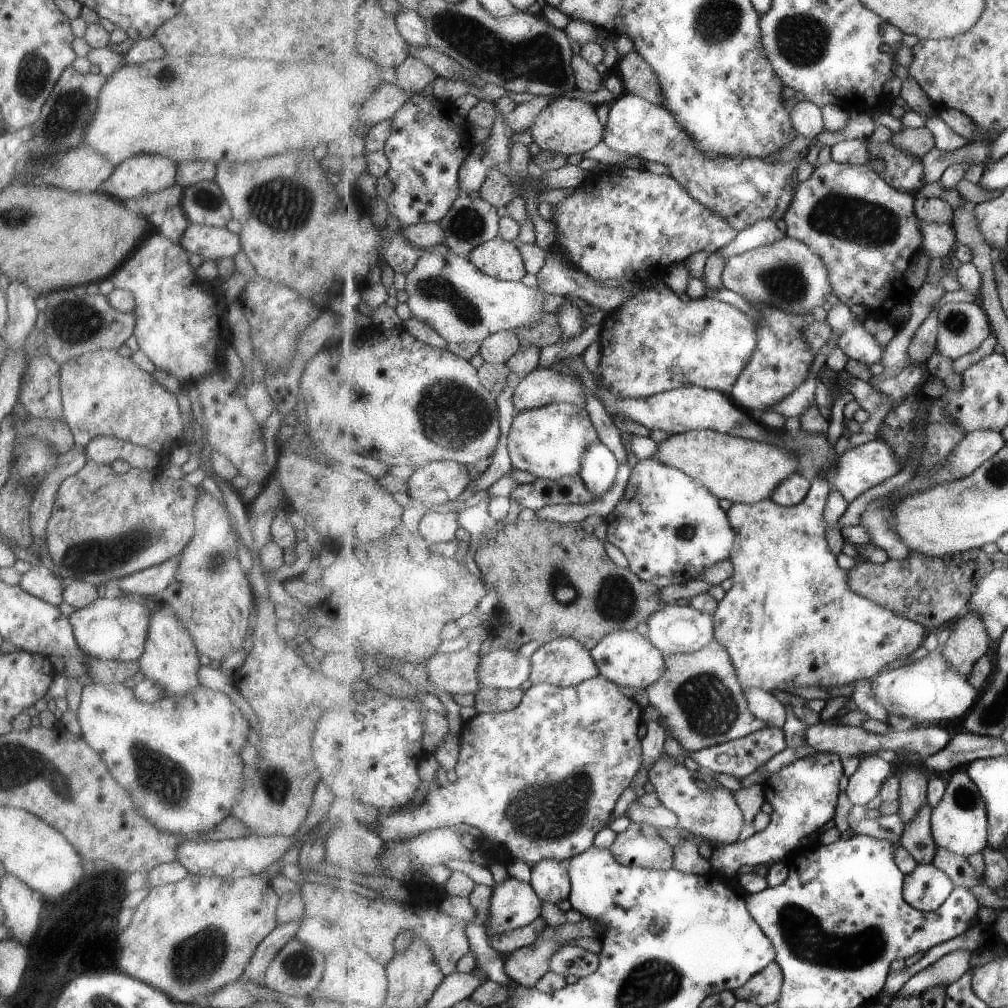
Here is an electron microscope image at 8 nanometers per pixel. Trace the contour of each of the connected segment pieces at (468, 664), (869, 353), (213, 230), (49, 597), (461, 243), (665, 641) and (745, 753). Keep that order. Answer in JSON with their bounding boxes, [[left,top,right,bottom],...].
[[425,649,480,694],[826,300,886,366],[178,223,241,261],[19,565,62,605],[440,196,500,257],[647,605,714,655],[686,725,787,779]]

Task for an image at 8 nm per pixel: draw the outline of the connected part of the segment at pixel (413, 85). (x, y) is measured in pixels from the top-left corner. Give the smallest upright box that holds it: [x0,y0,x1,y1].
[394,57,438,98]

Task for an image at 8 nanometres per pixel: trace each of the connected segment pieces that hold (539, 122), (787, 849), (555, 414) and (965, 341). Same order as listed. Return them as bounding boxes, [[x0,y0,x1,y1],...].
[[530,97,606,156],[710,752,845,879],[507,403,599,480],[936,297,993,360]]

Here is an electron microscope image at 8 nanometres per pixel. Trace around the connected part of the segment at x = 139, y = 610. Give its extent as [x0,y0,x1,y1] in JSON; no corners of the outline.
[69,597,150,662]

